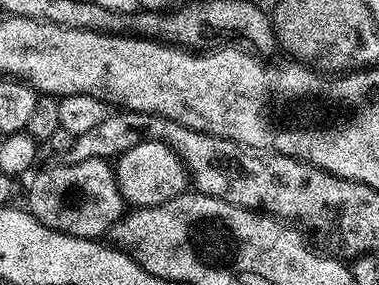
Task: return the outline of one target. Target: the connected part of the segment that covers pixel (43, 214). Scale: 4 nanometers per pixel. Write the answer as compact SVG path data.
M93 158L73 163L60 162L58 166L40 170L31 177L33 180L28 188L26 206L30 214L46 227L77 238L96 240L103 237L125 213L126 203L121 196L119 186L117 186L115 169L107 159Z

